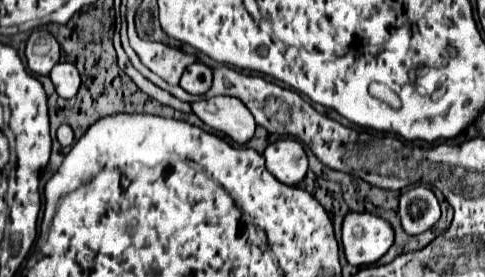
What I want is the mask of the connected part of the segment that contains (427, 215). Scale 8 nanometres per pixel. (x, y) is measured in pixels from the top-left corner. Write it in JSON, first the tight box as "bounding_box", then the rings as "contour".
{"bounding_box":[399,188,441,236],"contour":[[[411,188],[399,198],[399,218],[407,234],[417,236],[437,224],[441,216],[439,200],[429,188]]]}

